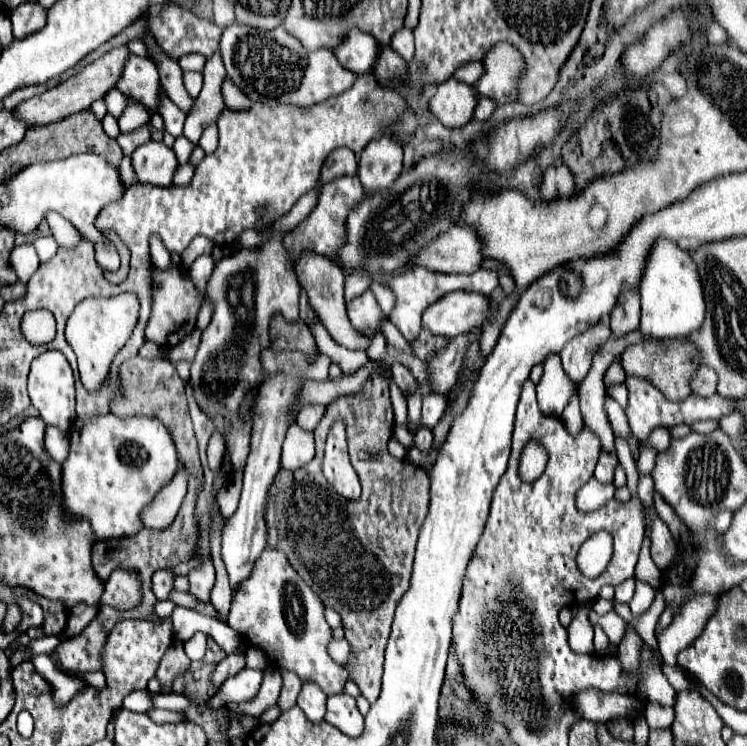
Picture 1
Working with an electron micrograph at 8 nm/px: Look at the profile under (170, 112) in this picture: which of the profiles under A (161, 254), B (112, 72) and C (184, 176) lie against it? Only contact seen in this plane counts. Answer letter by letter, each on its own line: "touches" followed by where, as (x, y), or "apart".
A: apart
B: apart
C: apart

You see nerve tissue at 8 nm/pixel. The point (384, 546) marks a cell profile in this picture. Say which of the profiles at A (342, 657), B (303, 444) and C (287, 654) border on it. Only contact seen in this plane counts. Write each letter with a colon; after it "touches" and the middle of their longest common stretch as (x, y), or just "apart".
A: touches (351, 650)
B: touches (299, 467)
C: touches (298, 574)

